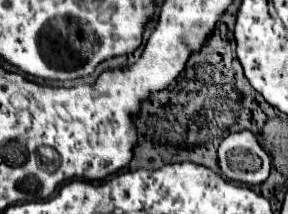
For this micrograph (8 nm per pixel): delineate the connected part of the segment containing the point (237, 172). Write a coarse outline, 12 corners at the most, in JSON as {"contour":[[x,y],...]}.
{"contour":[[249,130],[229,134],[219,150],[221,174],[263,184],[271,156]]}

